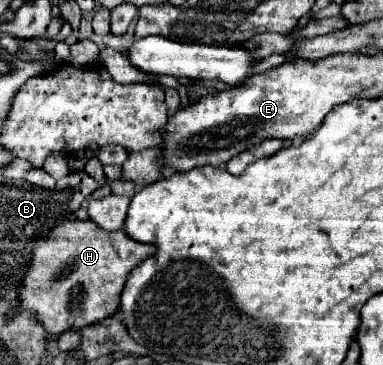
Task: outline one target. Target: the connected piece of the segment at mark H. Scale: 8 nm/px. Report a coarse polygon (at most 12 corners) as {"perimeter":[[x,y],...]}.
{"perimeter":[[65,221],[35,245],[21,305],[47,333],[119,311],[155,251]]}

